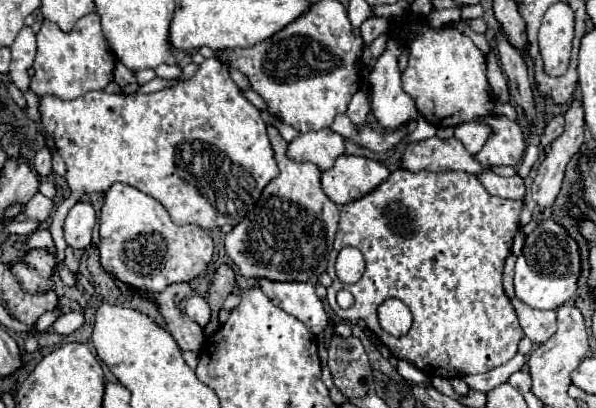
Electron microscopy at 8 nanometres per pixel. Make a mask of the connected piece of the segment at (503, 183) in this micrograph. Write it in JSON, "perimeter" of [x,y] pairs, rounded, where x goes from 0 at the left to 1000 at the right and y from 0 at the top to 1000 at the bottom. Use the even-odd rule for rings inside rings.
{"perimeter":[[[804,419],[800,439],[807,444],[807,453],[820,468],[820,478],[834,478],[834,483],[847,483],[847,488],[878,488],[881,478],[881,453],[878,453],[878,434],[861,429],[861,434],[841,434],[834,424],[820,419]]]}

